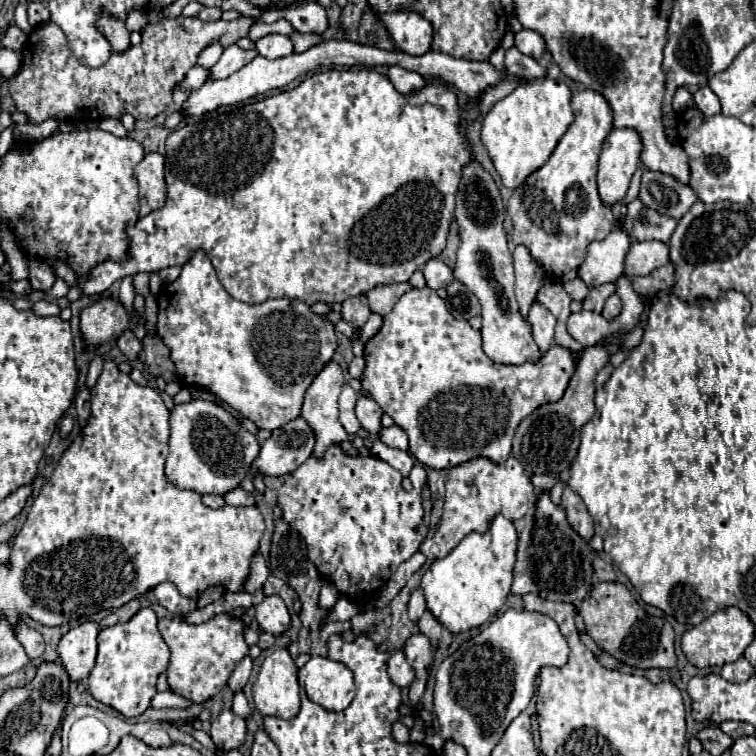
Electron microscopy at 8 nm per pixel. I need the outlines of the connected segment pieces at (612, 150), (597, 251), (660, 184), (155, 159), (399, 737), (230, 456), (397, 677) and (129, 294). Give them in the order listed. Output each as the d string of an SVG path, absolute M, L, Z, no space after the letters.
M612 129L604 141L598 163L598 191L604 205L612 207L614 203L624 199L638 163L640 163L640 135L634 129Z
M614 229L606 239L594 241L586 249L586 259L578 267L578 277L590 287L616 281L624 271L624 257L630 237L622 229Z
M648 169L642 175L638 197L644 207L650 207L672 219L680 219L698 201L690 185L680 183L672 175L660 171L648 171Z
M160 153L146 155L136 165L136 179L140 183L140 215L138 217L146 217L150 211L160 209L166 203L164 157Z
M396 721L396 723L392 725L392 739L398 741L398 743L408 743L410 733L408 733L408 729L402 725L402 721Z
M190 401L176 405L170 413L170 455L166 459L166 477L178 489L192 489L200 495L224 495L244 481L256 459L260 445L234 415L212 401Z
M402 649L390 655L390 661L388 661L388 675L390 675L392 683L398 685L400 689L412 685L412 681L414 681L414 669L412 669L412 665L408 665L408 661L406 661Z
M124 277L120 283L120 293L118 293L118 301L124 305L124 309L128 313L132 313L134 309L134 287L132 287L132 277Z

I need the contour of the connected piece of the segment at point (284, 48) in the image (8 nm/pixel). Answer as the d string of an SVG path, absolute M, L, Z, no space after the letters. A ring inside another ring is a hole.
M266 35L256 41L256 49L262 57L268 57L268 59L278 59L294 53L292 41L286 35Z

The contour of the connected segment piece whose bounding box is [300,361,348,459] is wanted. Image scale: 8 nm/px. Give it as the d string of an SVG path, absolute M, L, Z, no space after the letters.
M330 361L312 381L312 385L308 387L308 393L304 395L304 405L302 405L302 413L300 417L304 417L304 421L310 425L310 429L314 431L316 437L316 445L314 445L314 457L322 459L324 453L328 451L330 445L338 445L342 441L348 439L346 429L342 427L342 423L338 421L338 395L342 389L344 377L342 377L342 369L338 367L336 361Z

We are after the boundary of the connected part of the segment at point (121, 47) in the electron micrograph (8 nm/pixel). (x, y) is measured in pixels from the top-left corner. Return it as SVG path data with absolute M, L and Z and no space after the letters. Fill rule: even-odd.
M108 17L100 19L100 31L106 33L106 37L112 43L112 49L116 53L123 52L131 46L130 34L124 21L108 21Z

